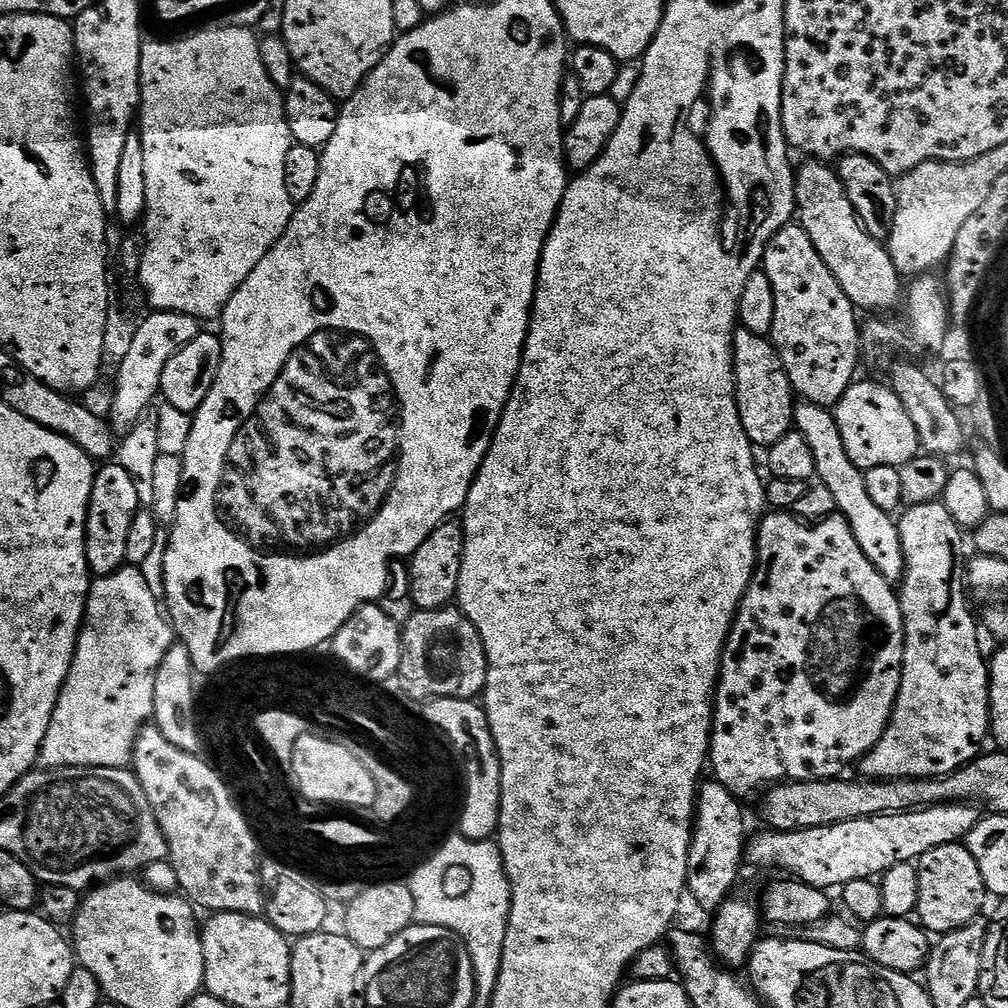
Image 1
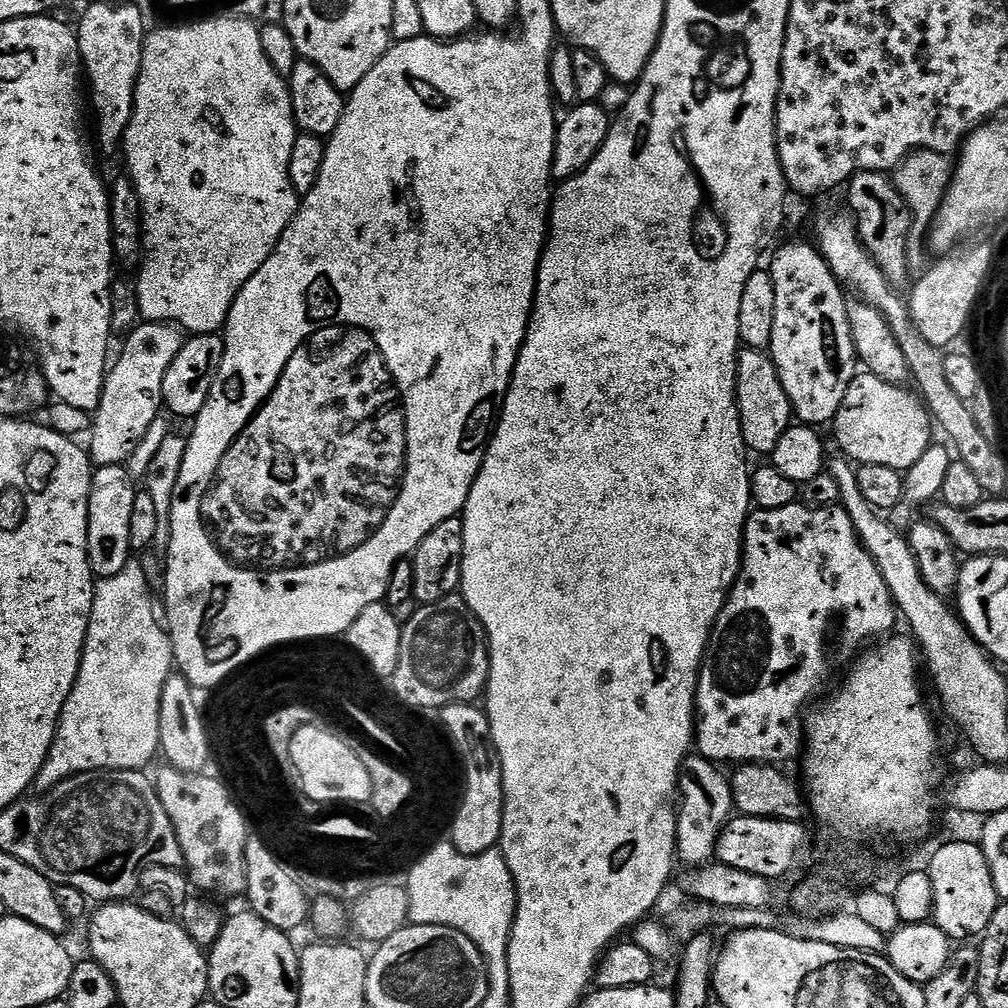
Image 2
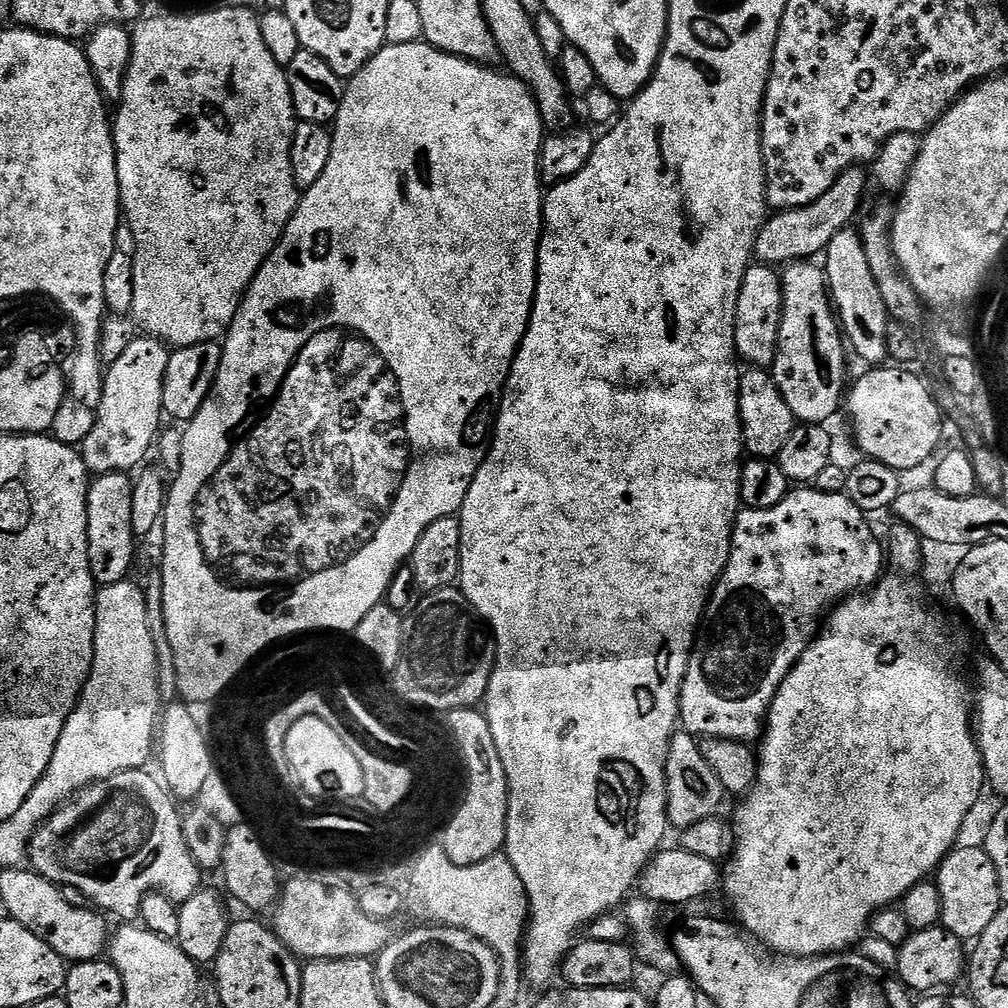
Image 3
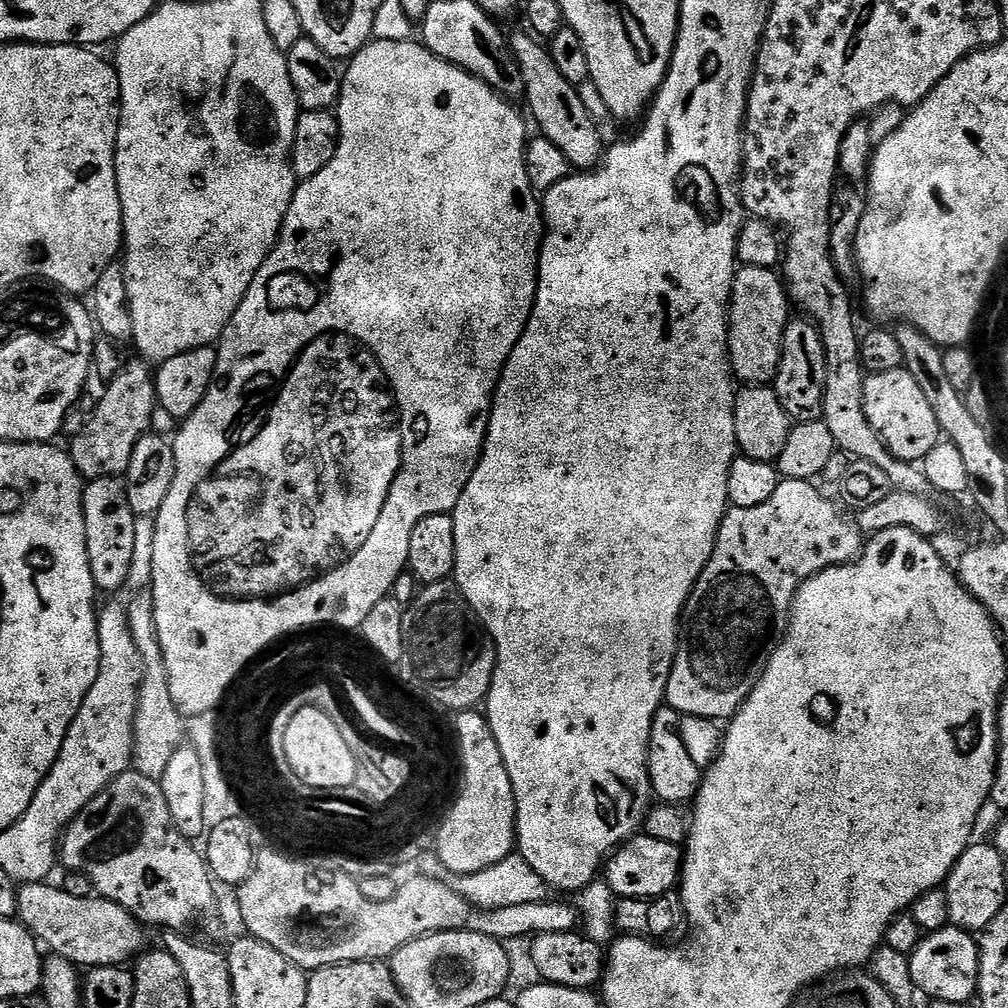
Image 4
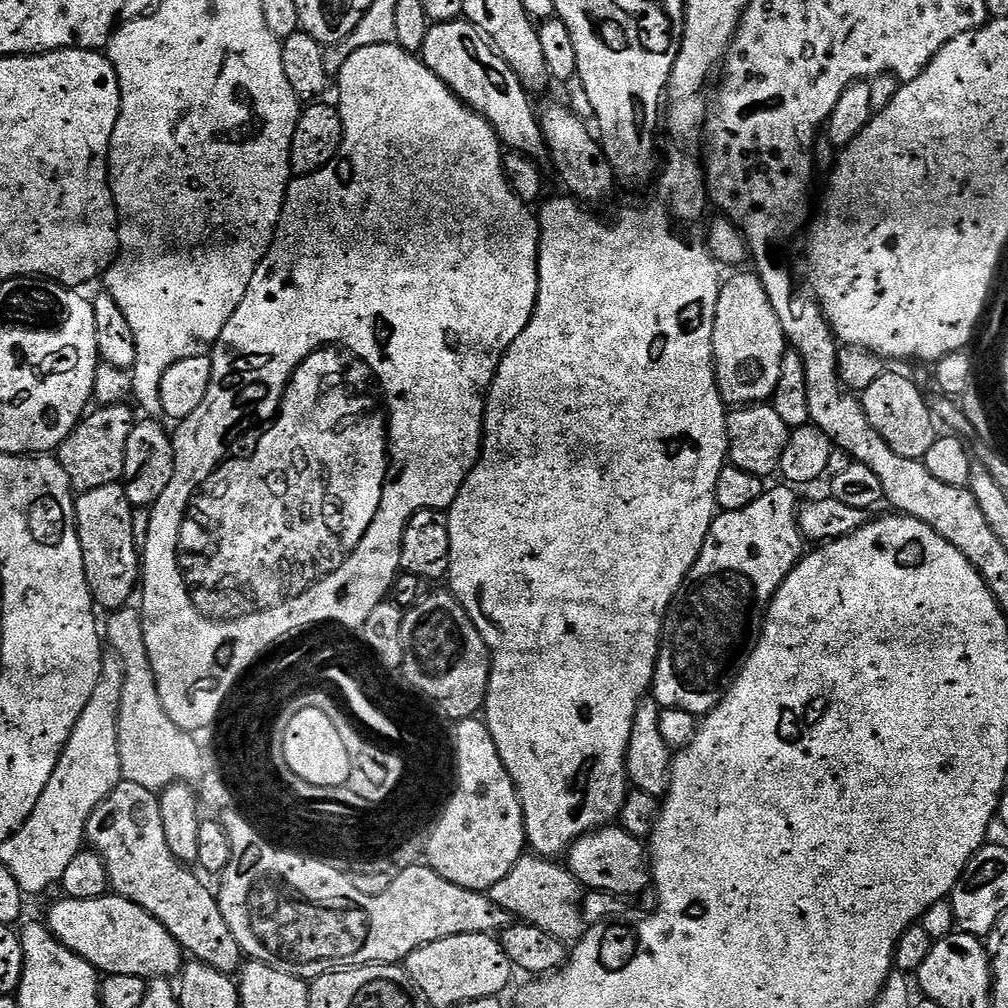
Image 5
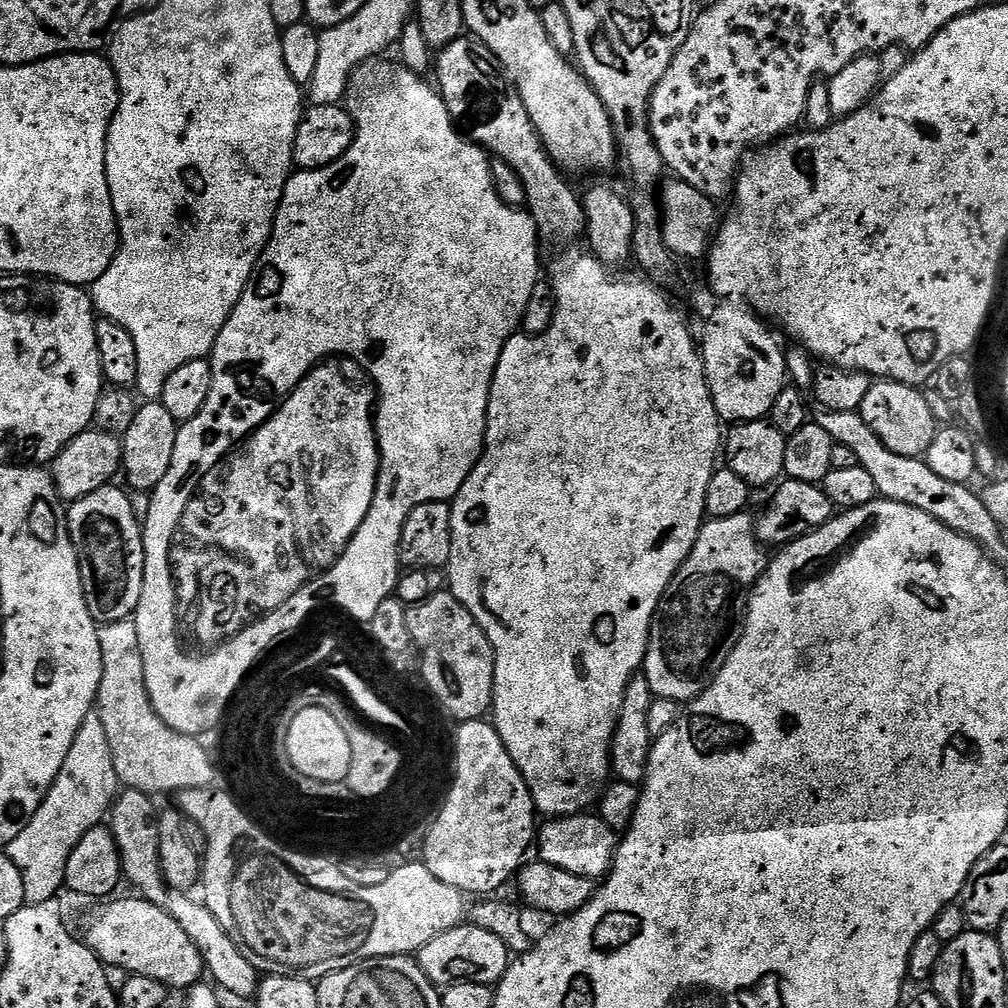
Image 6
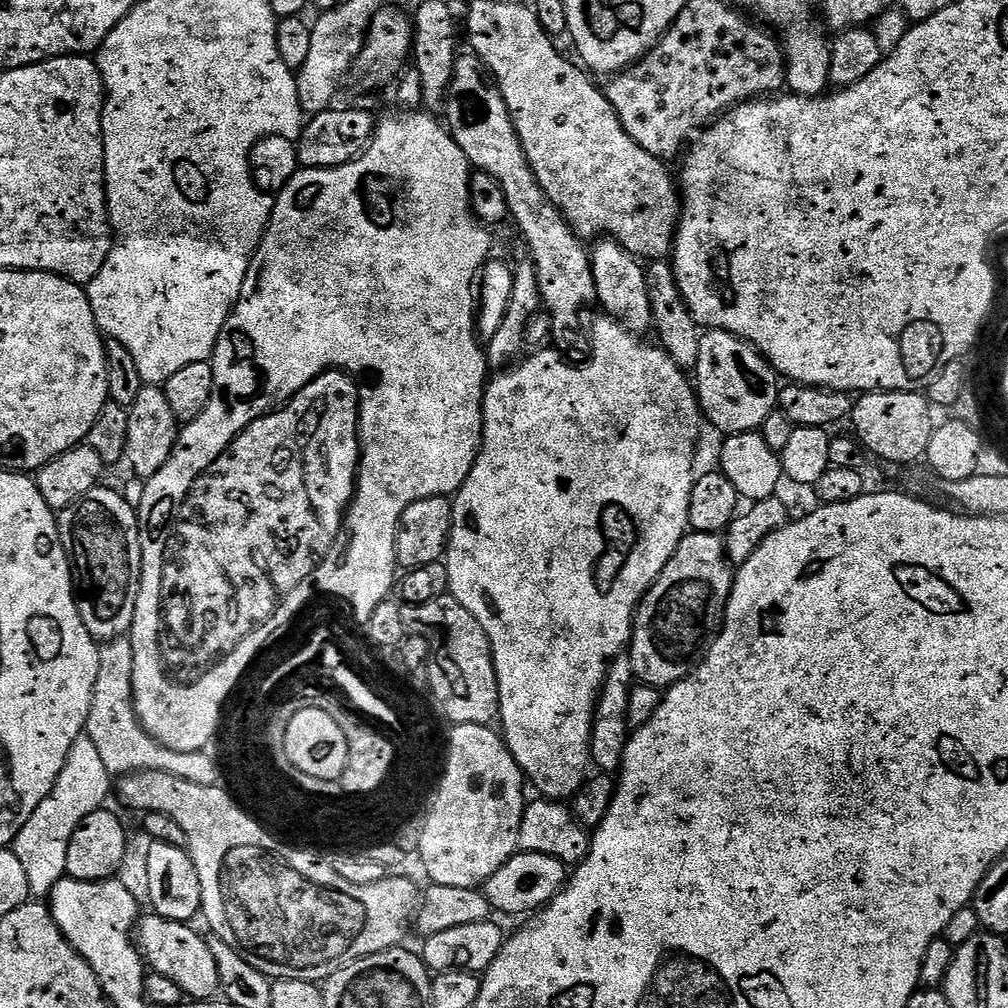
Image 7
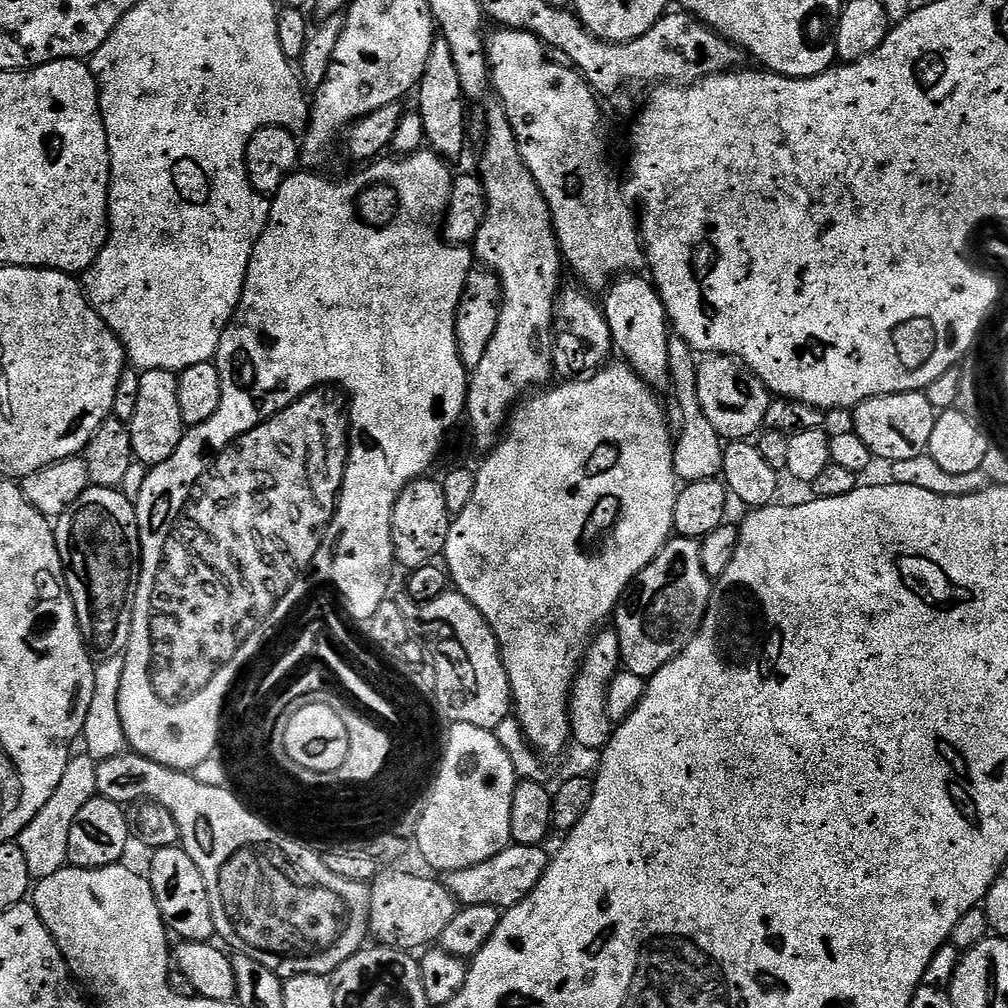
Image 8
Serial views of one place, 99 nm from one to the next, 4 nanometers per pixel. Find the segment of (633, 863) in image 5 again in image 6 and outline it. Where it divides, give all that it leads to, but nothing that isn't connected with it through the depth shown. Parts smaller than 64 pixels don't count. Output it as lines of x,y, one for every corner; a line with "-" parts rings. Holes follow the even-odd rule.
581,814
545,819
539,825
534,848
540,851
539,859
543,863
596,882
611,872
617,843
617,833
600,815

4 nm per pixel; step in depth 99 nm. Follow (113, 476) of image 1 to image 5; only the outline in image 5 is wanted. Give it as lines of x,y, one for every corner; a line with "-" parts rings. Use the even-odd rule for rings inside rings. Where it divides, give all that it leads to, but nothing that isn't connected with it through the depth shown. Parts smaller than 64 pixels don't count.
123,483
81,492
75,497
75,502
76,529
80,535
86,582
92,591
92,599
101,609
125,607
131,601
128,599
132,591
135,588
137,591
142,576
142,552
134,538
132,521
134,505
126,498

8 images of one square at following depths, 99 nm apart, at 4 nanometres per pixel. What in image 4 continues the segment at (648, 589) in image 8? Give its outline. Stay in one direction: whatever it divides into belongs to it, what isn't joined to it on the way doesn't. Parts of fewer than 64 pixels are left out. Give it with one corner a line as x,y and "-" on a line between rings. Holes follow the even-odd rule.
781,479
778,490
774,490
770,502
762,502
762,506
750,506
749,508
729,507
728,511
725,512
724,521
721,522
718,530
714,554
710,558
706,570
700,575
700,581
694,586
694,590
688,599
688,607
684,609
682,617
684,633
681,635
680,644
676,648
674,666
670,670
670,678
668,679
667,707
679,712
681,717
697,716
717,722
731,721
732,717
743,706
745,700
748,699
748,695
752,693
752,688
756,685
759,676
766,670
769,655
775,652
777,644
784,639
784,635
788,632
788,621
792,619
792,608
800,587
812,576
817,576
824,568
835,568
837,564
851,564
864,551
866,536
856,525
855,515
849,514
847,516
830,497
823,496
815,488
816,486
811,480

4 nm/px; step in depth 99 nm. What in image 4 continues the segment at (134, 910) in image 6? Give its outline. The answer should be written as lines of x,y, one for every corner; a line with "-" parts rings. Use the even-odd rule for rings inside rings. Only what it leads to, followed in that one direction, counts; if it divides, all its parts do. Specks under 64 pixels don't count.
52,882
26,884
16,894
16,916
19,923
51,955
61,956
63,960
69,960
71,964
83,966
85,969
102,966
119,968
135,961
145,951
145,925
122,906
99,899
95,895
74,898
74,894
61,890
57,885
56,888

